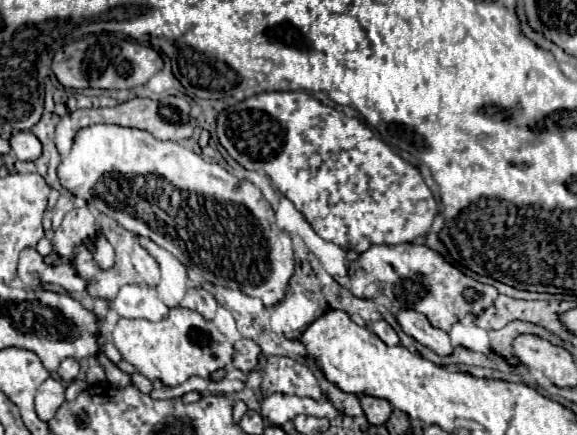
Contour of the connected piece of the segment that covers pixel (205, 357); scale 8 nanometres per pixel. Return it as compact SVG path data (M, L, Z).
M173 307L163 321L147 321L141 317L121 317L113 329L113 343L122 358L131 363L147 379L163 381L169 387L185 383L189 377L211 377L219 369L233 363L233 343L203 315L183 307Z

